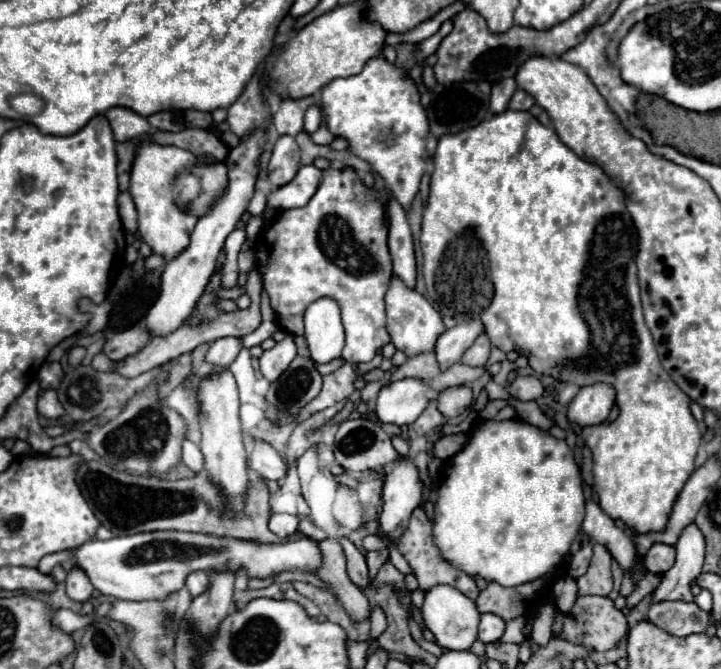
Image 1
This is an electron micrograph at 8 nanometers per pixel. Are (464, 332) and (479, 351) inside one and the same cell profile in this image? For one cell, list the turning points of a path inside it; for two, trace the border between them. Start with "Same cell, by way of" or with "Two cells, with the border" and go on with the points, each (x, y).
Two cells, with the border (460, 362), (463, 353), (469, 347), (471, 347), (471, 345), (475, 342), (475, 339), (479, 337), (479, 335), (484, 334)

